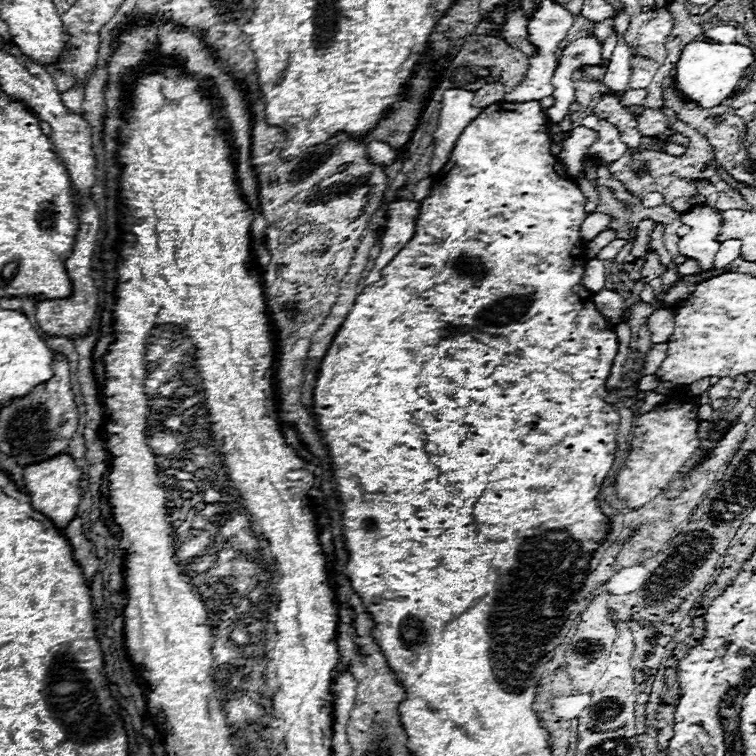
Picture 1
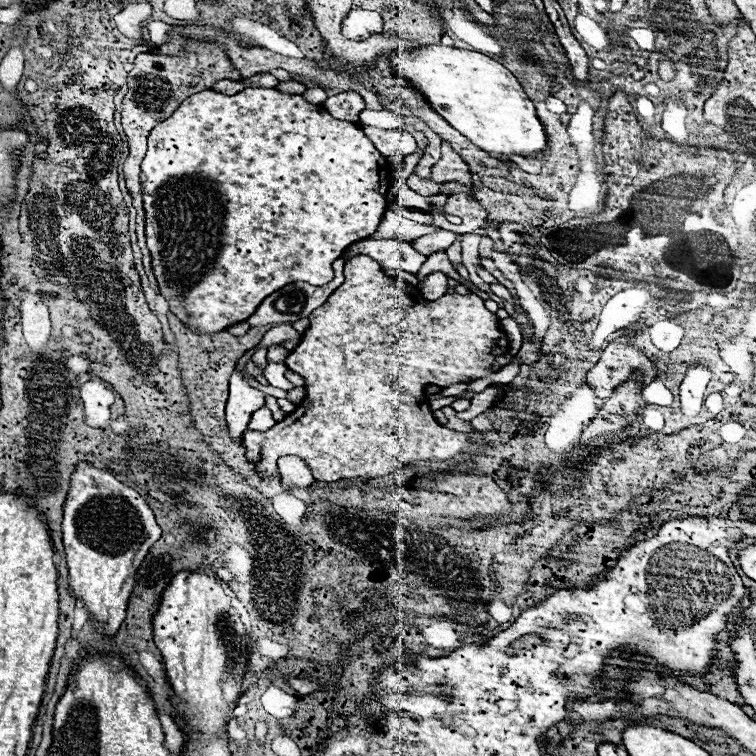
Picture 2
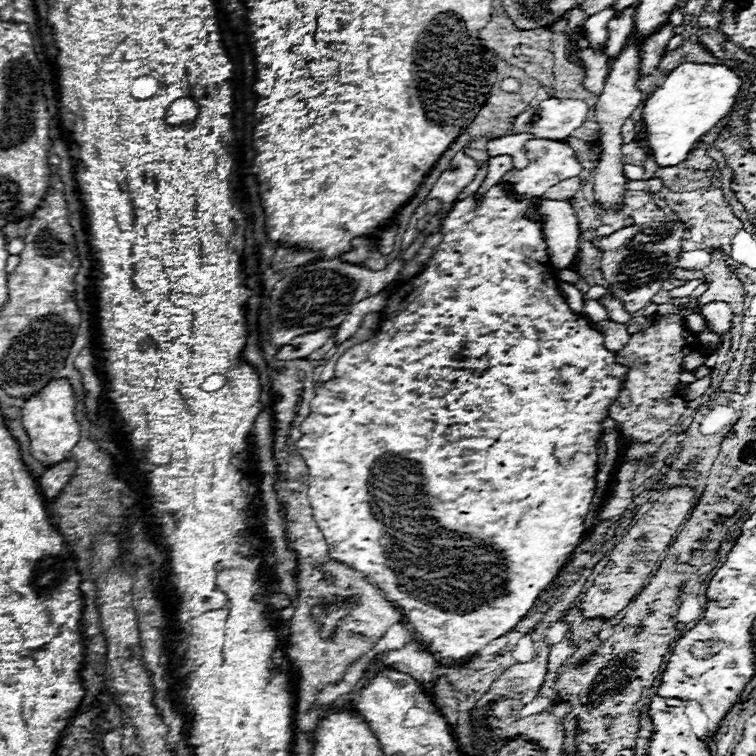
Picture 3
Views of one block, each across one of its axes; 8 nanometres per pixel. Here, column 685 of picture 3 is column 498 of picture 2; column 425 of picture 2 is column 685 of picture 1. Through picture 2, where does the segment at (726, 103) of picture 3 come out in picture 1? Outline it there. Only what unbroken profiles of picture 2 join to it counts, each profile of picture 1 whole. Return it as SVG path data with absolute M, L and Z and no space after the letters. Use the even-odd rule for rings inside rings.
M690 42L684 46L680 60L676 62L676 90L702 108L718 106L722 104L722 100L730 98L736 92L740 80L744 78L744 70L752 62L754 62L754 52L744 44Z

